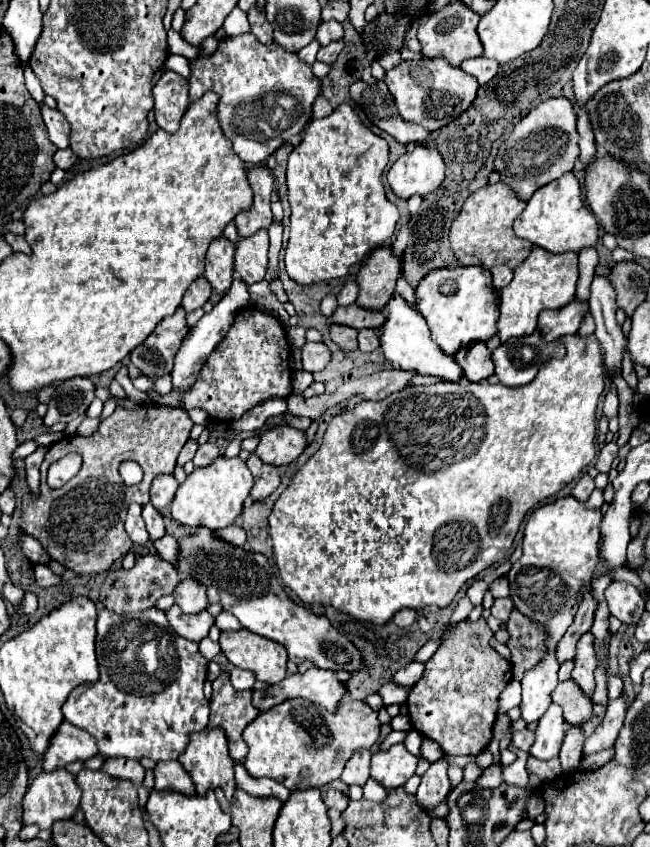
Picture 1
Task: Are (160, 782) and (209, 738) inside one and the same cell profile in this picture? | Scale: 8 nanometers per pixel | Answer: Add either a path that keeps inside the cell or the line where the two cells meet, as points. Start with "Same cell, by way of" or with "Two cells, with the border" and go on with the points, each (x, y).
Two cells, with the border (178, 760), (183, 765), (183, 768), (191, 775), (193, 784), (195, 785), (196, 793)

